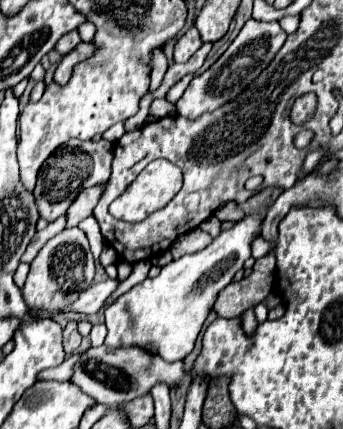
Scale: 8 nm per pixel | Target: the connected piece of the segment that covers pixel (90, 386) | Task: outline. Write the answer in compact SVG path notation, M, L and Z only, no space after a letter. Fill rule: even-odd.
M130 346L130 348L88 348L80 356L80 364L74 366L72 382L82 388L82 392L88 392L96 402L104 406L118 406L122 402L130 402L138 396L146 396L148 388L156 384L156 380L168 382L168 386L178 384L184 378L184 366L182 362L164 362L160 356L144 356L142 348Z

